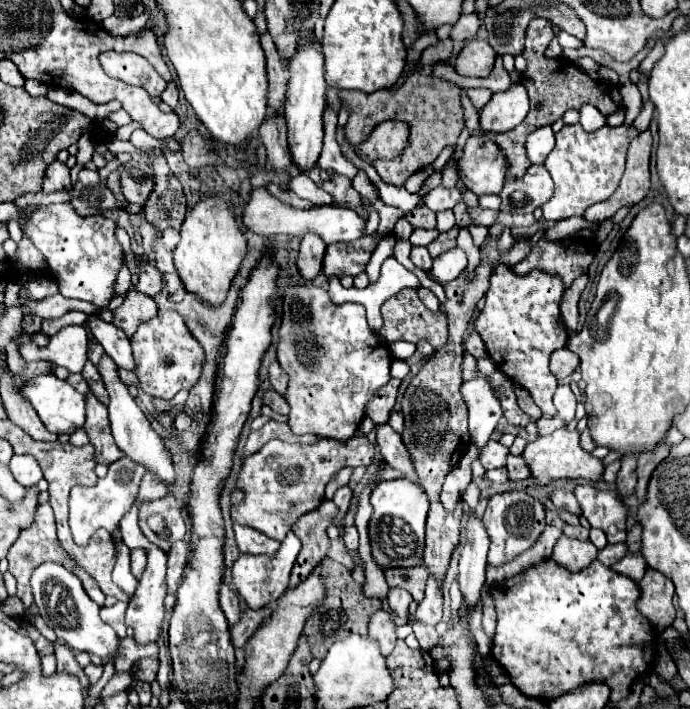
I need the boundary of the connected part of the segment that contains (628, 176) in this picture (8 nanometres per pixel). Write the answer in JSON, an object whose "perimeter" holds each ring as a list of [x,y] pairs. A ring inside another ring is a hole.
{"perimeter":[[[648,130],[640,132],[630,142],[626,170],[624,170],[624,176],[620,180],[620,186],[616,188],[616,192],[608,200],[590,206],[584,212],[586,220],[590,220],[590,222],[606,220],[606,218],[614,216],[622,206],[630,206],[648,194],[648,188],[650,188],[650,170],[648,170],[650,150],[652,150],[650,132]]]}

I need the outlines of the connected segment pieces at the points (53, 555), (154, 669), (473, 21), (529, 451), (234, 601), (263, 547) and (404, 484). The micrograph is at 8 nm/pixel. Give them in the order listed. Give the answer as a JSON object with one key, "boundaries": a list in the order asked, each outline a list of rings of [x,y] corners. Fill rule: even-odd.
{"boundaries":[[[[46,502],[46,504],[38,506],[36,516],[34,516],[34,524],[18,536],[18,540],[12,544],[12,548],[10,548],[10,552],[8,552],[10,572],[12,572],[14,578],[18,580],[18,598],[24,602],[26,608],[32,604],[32,590],[30,590],[30,582],[28,582],[28,580],[30,580],[30,574],[32,574],[32,570],[34,570],[36,566],[40,566],[42,562],[48,562],[48,560],[50,560],[50,562],[58,562],[58,564],[62,564],[64,568],[68,568],[70,572],[74,572],[74,574],[82,580],[86,594],[88,594],[98,606],[104,606],[104,594],[102,594],[100,586],[96,584],[96,580],[94,580],[90,574],[86,574],[82,568],[78,568],[78,564],[74,564],[74,560],[70,560],[70,556],[66,556],[66,550],[58,544],[58,538],[56,538],[56,524],[54,524],[54,512],[52,512],[50,504]]],[[[144,658],[134,664],[133,671],[139,680],[151,683],[156,679],[159,665],[158,658]]],[[[468,14],[468,16],[462,16],[456,24],[454,24],[454,30],[452,30],[452,40],[468,40],[468,38],[474,38],[478,32],[478,18],[476,14]]],[[[562,426],[554,430],[548,436],[538,436],[534,442],[530,442],[524,450],[524,460],[532,470],[532,476],[536,484],[548,484],[554,478],[588,478],[588,480],[600,480],[604,464],[596,456],[592,456],[588,450],[580,446],[580,432],[568,430],[568,426]]],[[[220,584],[220,608],[226,614],[226,620],[230,626],[234,626],[240,620],[240,604],[236,592],[228,584]]],[[[234,522],[234,534],[236,534],[236,546],[242,554],[274,554],[280,546],[280,542],[268,538],[266,534],[248,528],[248,526],[238,526]]],[[[398,478],[392,482],[380,482],[372,496],[370,504],[374,514],[368,524],[368,536],[372,546],[374,562],[380,568],[412,568],[422,564],[424,552],[424,528],[428,514],[428,498],[418,484]]]]}

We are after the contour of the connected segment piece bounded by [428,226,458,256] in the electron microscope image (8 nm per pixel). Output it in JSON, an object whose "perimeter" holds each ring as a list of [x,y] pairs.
{"perimeter":[[[454,226],[454,228],[448,230],[448,232],[442,232],[442,234],[434,240],[434,244],[428,246],[430,254],[432,254],[432,256],[434,256],[434,254],[442,254],[442,252],[454,248],[454,246],[456,246],[456,234],[458,234],[458,226]]]}

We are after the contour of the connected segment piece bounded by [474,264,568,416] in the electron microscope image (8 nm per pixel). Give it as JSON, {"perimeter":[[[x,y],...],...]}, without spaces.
{"perimeter":[[[500,264],[490,278],[486,306],[482,314],[474,320],[474,328],[482,336],[488,348],[488,356],[496,362],[498,370],[502,370],[522,388],[526,388],[540,410],[548,416],[554,416],[556,412],[552,396],[558,388],[558,382],[548,368],[550,354],[566,346],[568,340],[558,310],[562,292],[564,286],[558,276],[550,276],[540,270],[532,270],[526,276],[516,276],[508,266]]]}

